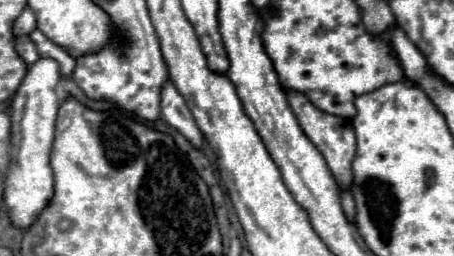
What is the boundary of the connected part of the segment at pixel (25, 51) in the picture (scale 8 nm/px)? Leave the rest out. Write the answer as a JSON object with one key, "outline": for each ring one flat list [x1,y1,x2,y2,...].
{"outline":[[22,35,22,37,16,39,16,51,18,51,18,55,20,55,28,65,32,65,32,63,40,57,38,51,36,51,36,47,34,47,34,43,32,43,32,39,30,39,28,35]]}

